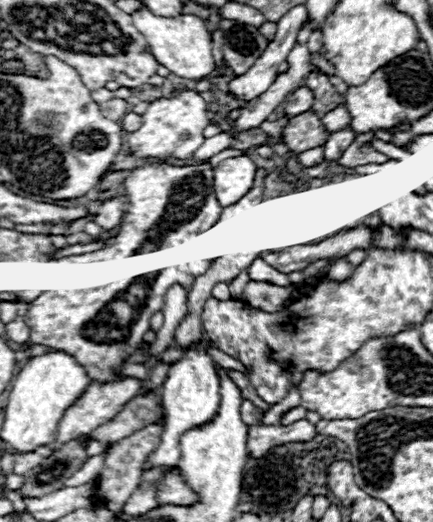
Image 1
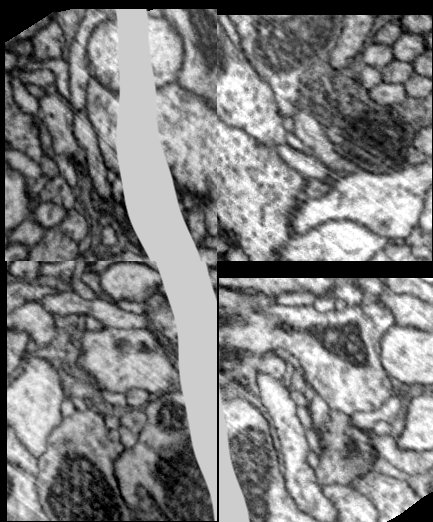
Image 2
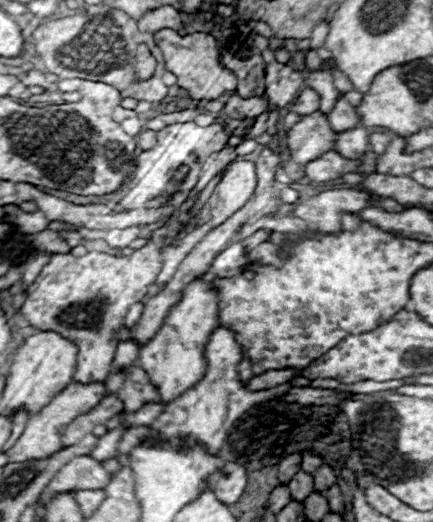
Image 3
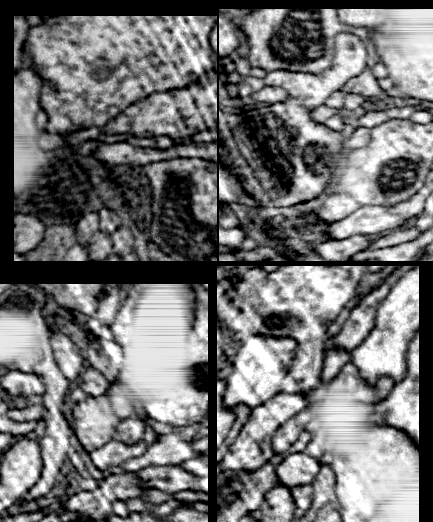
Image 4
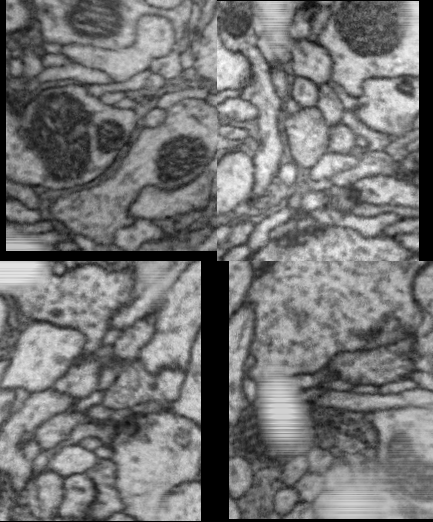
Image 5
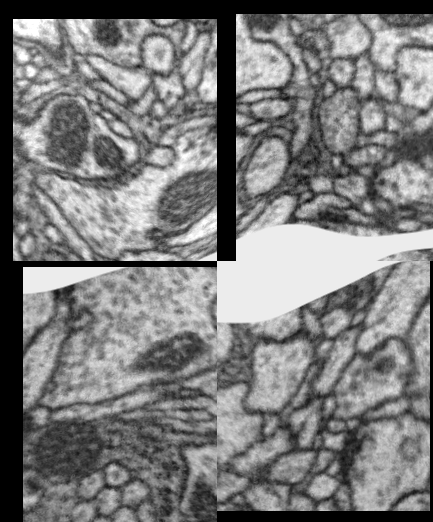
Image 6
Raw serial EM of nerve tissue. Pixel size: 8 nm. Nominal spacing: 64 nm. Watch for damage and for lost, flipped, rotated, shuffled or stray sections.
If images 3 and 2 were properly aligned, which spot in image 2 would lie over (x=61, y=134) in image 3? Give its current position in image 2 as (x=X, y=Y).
(x=186, y=476)

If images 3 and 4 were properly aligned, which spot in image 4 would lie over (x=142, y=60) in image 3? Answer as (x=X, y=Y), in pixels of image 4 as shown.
(x=346, y=55)

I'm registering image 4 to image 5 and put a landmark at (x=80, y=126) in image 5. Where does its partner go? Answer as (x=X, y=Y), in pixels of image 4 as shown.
(x=282, y=147)

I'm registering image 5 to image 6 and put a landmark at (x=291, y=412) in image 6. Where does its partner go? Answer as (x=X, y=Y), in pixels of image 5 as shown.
(x=52, y=385)

